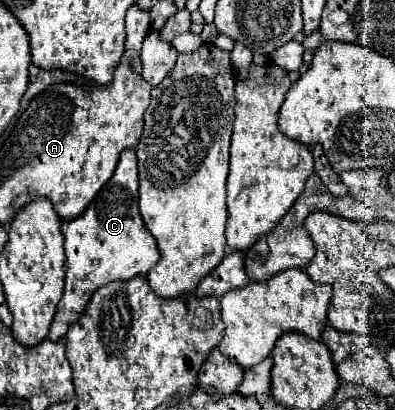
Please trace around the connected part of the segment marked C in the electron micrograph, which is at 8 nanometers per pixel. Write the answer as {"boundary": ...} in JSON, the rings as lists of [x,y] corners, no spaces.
{"boundary":[[[125,149],[113,177],[97,193],[91,205],[77,219],[61,225],[61,233],[65,237],[67,277],[65,293],[57,305],[57,315],[49,331],[51,341],[65,337],[69,325],[79,321],[79,315],[83,315],[85,305],[99,287],[111,281],[129,281],[137,275],[145,277],[159,261],[157,243],[143,225],[137,199],[137,157],[135,149]]]}

